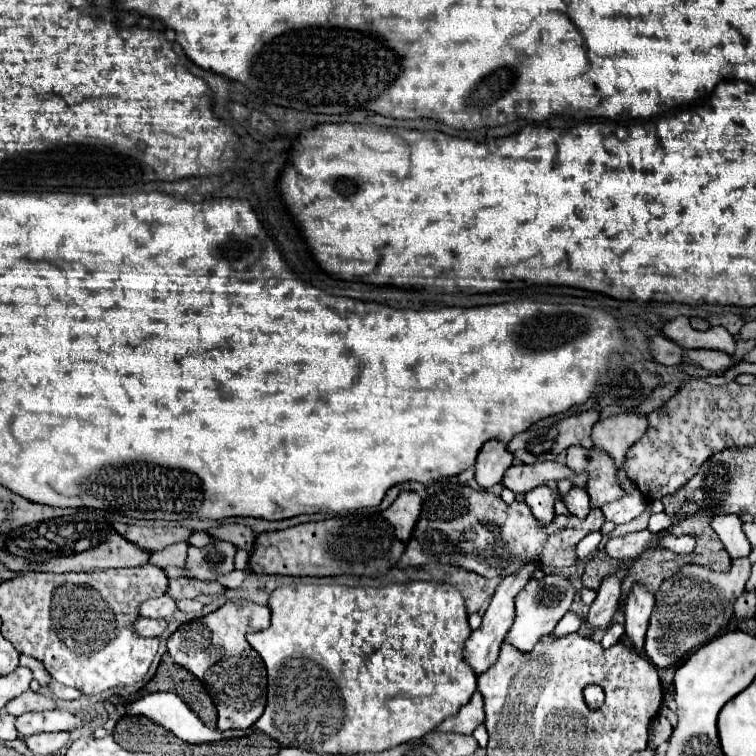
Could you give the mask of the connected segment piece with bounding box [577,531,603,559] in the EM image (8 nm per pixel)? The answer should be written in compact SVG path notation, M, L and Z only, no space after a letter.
M597 531L597 533L593 533L593 535L587 535L587 537L583 537L581 541L579 541L579 545L577 545L577 557L579 559L585 559L585 557L589 557L597 547L599 547L599 543L601 543L601 533Z

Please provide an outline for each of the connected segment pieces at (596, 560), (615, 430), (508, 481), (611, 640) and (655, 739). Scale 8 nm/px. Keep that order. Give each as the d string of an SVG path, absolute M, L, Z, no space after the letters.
M599 549L593 557L585 559L585 573L581 577L583 581L583 587L589 587L589 589L599 589L601 581L605 575L609 573L615 573L619 569L619 563L615 559L611 559L605 549Z
M619 413L619 415L611 415L611 417L607 417L607 419L597 421L595 427L593 427L593 435L591 435L591 437L593 437L595 447L607 451L607 453L615 459L615 465L621 467L627 449L629 449L635 441L639 441L639 437L647 431L647 427L649 427L649 423L647 423L647 417L645 417L645 415L639 415L639 413Z
M541 461L535 465L511 465L503 475L503 485L513 493L527 493L547 481L559 481L569 477L575 487L585 487L587 475L573 473L567 465L557 461Z
M613 623L609 629L607 629L607 633L605 633L605 637L603 637L603 647L611 647L611 645L615 645L621 637L623 637L623 633L625 633L625 627L623 625L619 625L619 623Z
M659 715L655 721L651 721L649 727L649 747L657 749L661 743L665 743L671 737L671 731L673 731L671 723Z

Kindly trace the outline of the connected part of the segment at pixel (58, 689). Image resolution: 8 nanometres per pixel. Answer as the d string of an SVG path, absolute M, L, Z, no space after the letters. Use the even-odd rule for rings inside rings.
M51 681L49 687L53 689L55 697L59 697L59 699L75 699L75 689L73 689L73 687L61 685L61 683L57 683L57 681Z

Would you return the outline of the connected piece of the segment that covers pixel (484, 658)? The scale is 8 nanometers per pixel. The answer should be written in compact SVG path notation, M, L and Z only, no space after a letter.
M525 565L521 571L517 571L515 575L509 575L509 577L505 577L505 579L501 581L501 585L497 587L497 591L495 591L495 595L493 595L493 599L491 599L485 615L483 615L481 627L479 627L477 631L473 631L473 633L469 635L469 639L465 641L463 659L467 661L467 665L471 665L471 669L475 671L475 675L485 673L485 671L497 661L497 657L499 657L499 647L501 647L501 643L503 643L503 639L505 639L507 631L511 629L513 619L515 619L515 603L513 603L513 601L515 601L515 595L527 585L527 581L531 579L531 573L533 573L535 569L537 569L535 565Z

